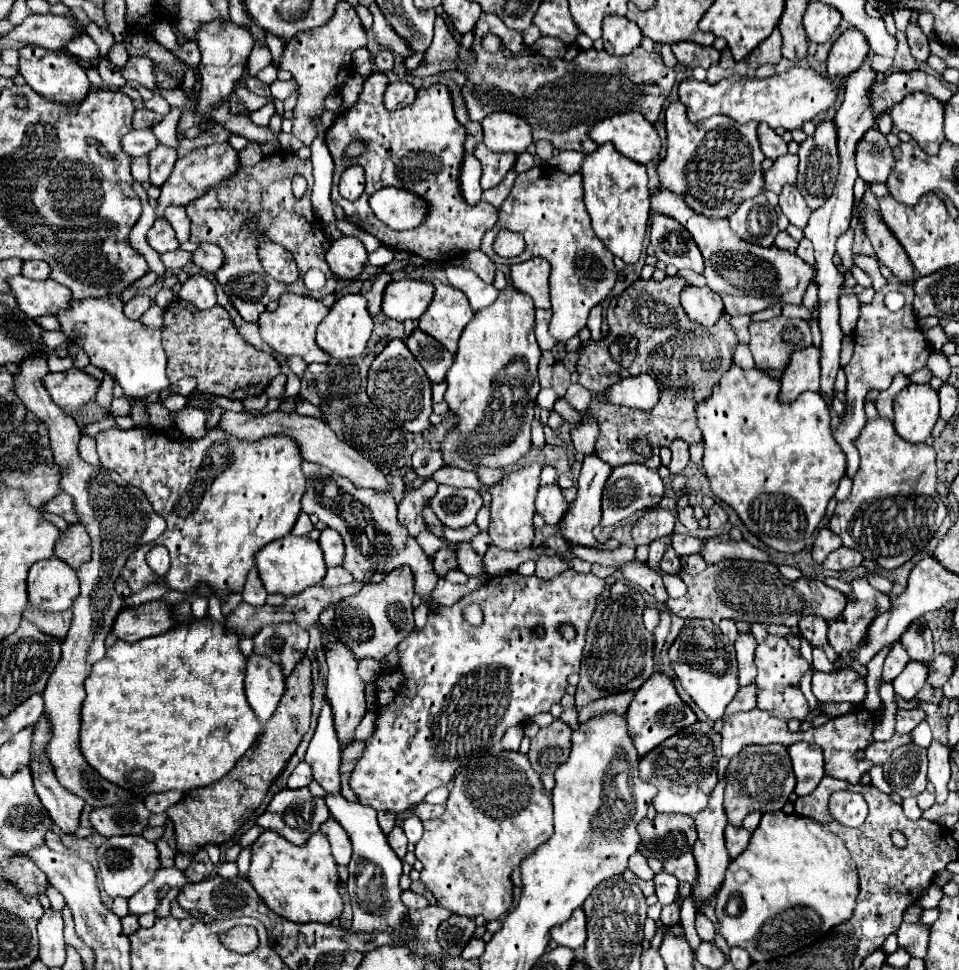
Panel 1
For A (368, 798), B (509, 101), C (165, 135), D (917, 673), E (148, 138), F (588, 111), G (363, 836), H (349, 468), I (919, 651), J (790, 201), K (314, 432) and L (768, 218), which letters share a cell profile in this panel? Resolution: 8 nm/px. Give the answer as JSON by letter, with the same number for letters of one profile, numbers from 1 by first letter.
{"A":1,"B":2,"C":3,"D":4,"E":5,"F":2,"G":6,"H":7,"I":8,"J":9,"K":7,"L":10}

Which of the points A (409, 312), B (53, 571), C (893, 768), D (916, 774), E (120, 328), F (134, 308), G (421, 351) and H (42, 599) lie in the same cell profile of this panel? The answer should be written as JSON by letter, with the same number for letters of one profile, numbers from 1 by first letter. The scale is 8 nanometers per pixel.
{"A":1,"B":2,"C":3,"D":3,"E":4,"F":5,"G":6,"H":2}

